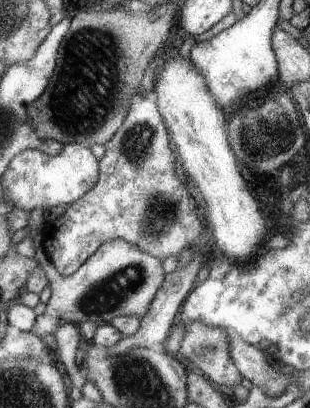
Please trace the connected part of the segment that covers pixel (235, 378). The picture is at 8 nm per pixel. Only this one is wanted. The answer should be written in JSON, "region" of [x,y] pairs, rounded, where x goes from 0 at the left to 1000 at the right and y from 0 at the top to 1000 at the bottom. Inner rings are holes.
{"region":[[[571,782],[568,792],[577,792],[597,806],[597,821],[584,826],[584,850],[577,850],[571,873],[594,875],[597,882],[619,890],[629,907],[648,914],[671,934],[697,939],[703,953],[713,951],[713,944],[729,944],[745,953],[755,953],[761,944],[777,944],[784,919],[758,897],[755,880],[745,877],[745,826],[739,826],[732,806],[681,801],[681,797],[661,797],[655,787],[603,787],[603,792],[590,792],[590,787]]]}

